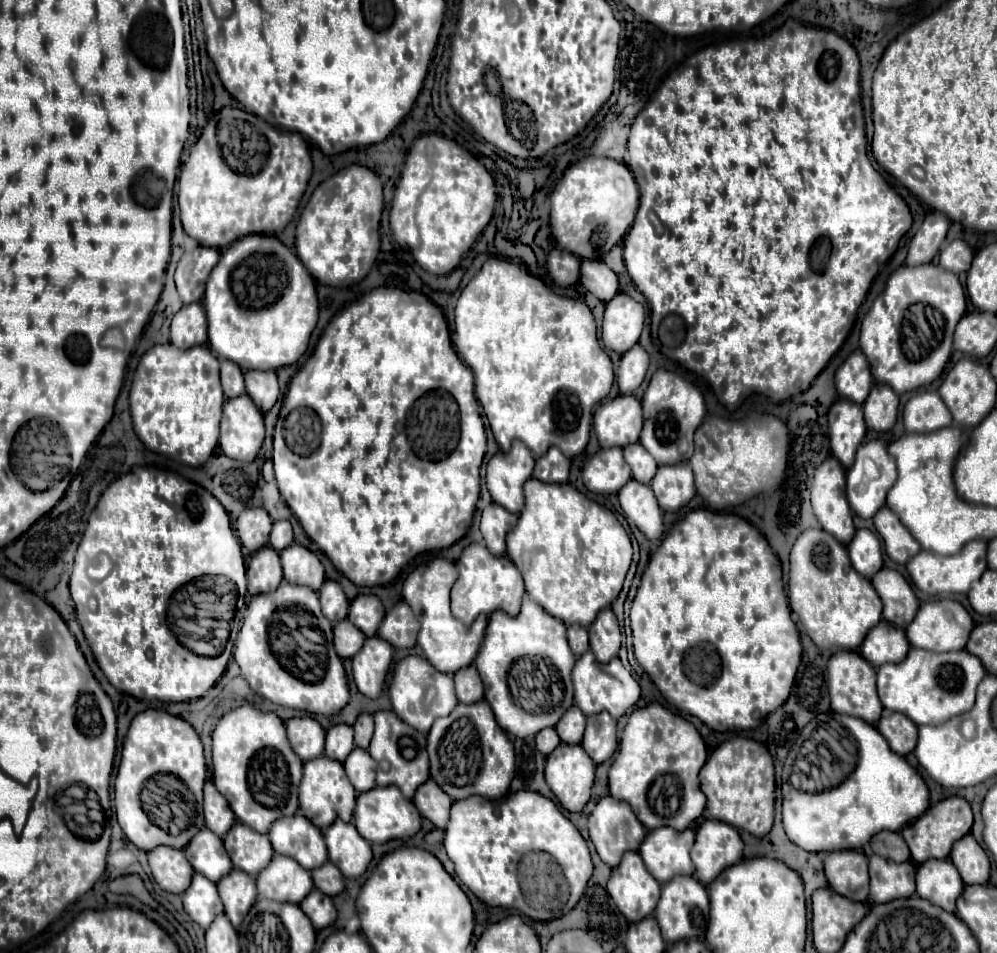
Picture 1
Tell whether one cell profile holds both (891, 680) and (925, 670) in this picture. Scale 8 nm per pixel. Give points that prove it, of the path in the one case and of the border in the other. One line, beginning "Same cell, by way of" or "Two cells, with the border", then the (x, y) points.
Same cell, by way of (898, 683), (913, 687)

